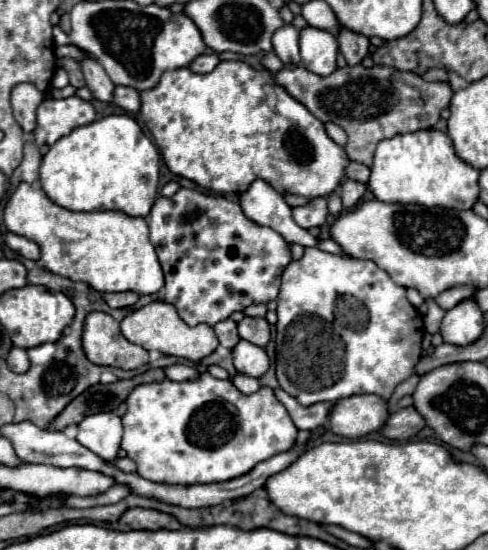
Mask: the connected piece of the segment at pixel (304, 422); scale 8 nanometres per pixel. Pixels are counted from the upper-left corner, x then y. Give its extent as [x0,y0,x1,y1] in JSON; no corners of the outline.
[275,389,335,431]

